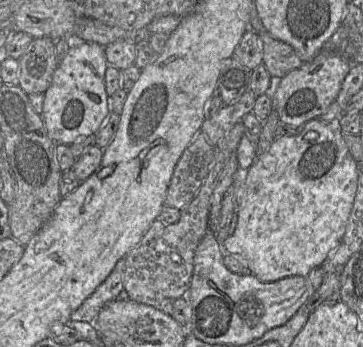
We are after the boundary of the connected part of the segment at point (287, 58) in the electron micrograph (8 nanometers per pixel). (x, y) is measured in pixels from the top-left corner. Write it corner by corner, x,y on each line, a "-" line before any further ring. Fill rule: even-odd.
266,30
256,33
263,44
263,65
271,77
283,78
304,64
289,44
274,38

